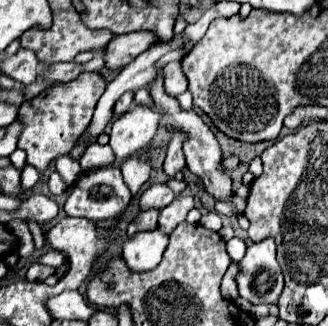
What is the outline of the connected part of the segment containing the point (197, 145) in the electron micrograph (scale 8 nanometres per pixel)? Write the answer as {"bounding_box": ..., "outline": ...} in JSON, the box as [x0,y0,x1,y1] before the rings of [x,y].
{"bounding_box":[149,75,235,201],"outline":[[[159,75],[159,79],[155,79],[155,83],[151,83],[149,87],[151,91],[151,97],[155,101],[155,109],[159,109],[161,113],[165,113],[167,117],[167,127],[171,131],[177,131],[177,129],[183,129],[189,133],[189,141],[183,145],[185,147],[185,159],[187,159],[187,169],[195,175],[199,175],[205,183],[205,189],[217,197],[219,201],[233,201],[235,193],[231,189],[231,177],[219,167],[221,163],[221,147],[219,147],[219,141],[217,137],[213,135],[213,131],[203,123],[203,119],[195,113],[195,111],[181,111],[179,109],[179,103],[175,97],[169,97],[165,91],[163,91],[163,79]]]}

